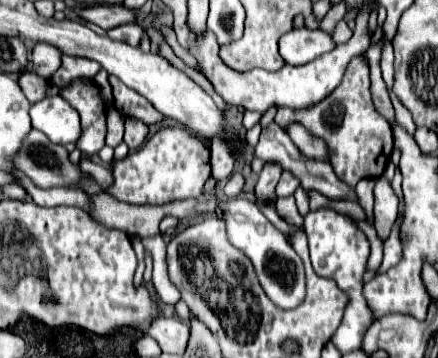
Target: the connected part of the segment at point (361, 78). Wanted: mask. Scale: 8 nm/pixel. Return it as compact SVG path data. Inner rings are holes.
M359 54L355 60L347 64L341 86L337 86L329 94L329 98L319 102L317 112L315 106L307 110L281 108L277 110L275 122L283 126L283 130L287 130L291 124L301 124L307 128L307 132L325 140L329 164L347 186L355 186L363 178L379 178L389 164L387 160L393 150L391 124L373 108L369 96L369 68L367 68L365 54ZM351 104L353 108L347 108Z

